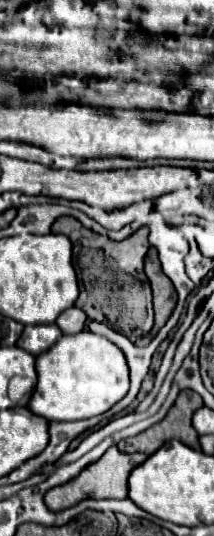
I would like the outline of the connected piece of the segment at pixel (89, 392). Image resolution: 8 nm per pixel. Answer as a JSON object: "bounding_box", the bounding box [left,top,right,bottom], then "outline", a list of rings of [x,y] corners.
{"bounding_box":[28,330,130,420],"outline":[[[90,330],[62,336],[52,350],[36,356],[38,384],[28,408],[46,420],[84,420],[110,410],[130,388],[130,372],[124,352],[110,340]]]}

